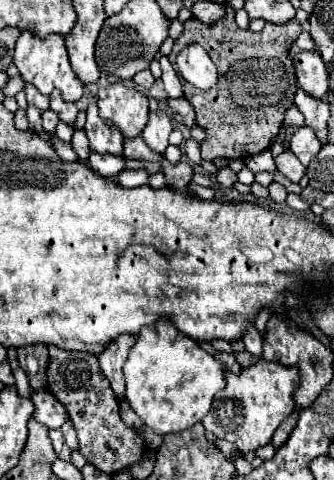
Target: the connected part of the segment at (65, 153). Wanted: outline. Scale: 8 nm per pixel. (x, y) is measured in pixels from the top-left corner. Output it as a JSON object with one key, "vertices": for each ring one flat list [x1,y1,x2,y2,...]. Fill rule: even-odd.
{"vertices":[[54,134,51,135,50,143,63,163,72,163,78,160,70,143,59,140]]}

